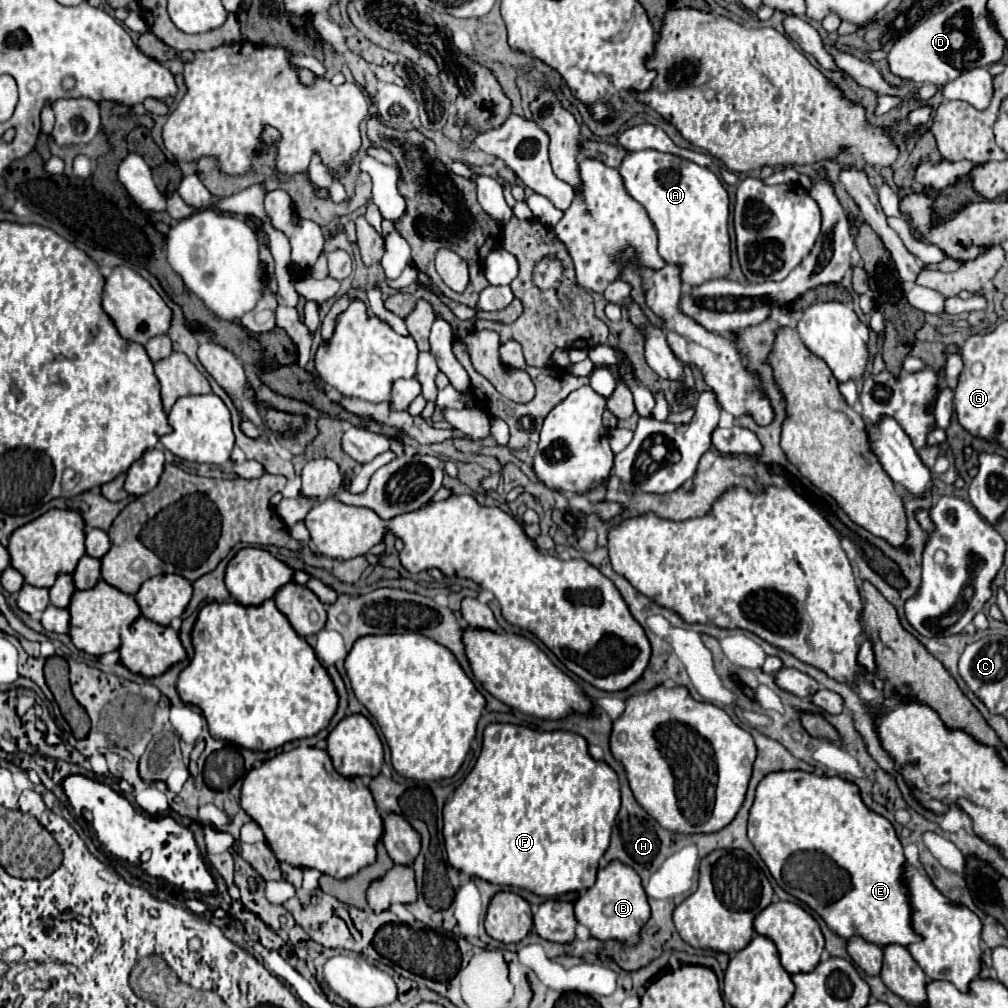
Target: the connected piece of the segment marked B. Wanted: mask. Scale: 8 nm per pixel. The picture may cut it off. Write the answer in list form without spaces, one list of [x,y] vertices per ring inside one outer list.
[[[609,862],[605,868],[597,872],[597,882],[577,898],[575,918],[579,924],[589,928],[593,938],[615,938],[625,944],[635,944],[639,940],[641,926],[649,918],[647,894],[641,886],[639,874],[623,862]]]

